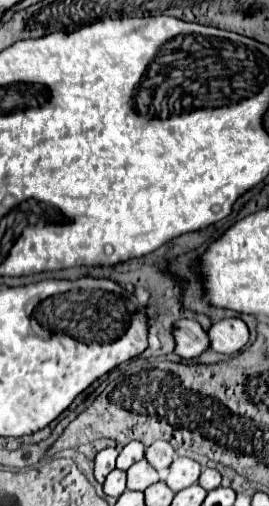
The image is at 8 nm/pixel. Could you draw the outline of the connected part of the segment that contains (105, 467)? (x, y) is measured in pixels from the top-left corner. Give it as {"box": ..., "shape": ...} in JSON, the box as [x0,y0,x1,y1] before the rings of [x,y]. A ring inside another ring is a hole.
{"box":[94,449,118,483],"shape":[[[104,449],[96,455],[94,459],[94,475],[96,475],[96,481],[104,483],[106,475],[116,467],[116,457],[118,457],[118,449]]]}

